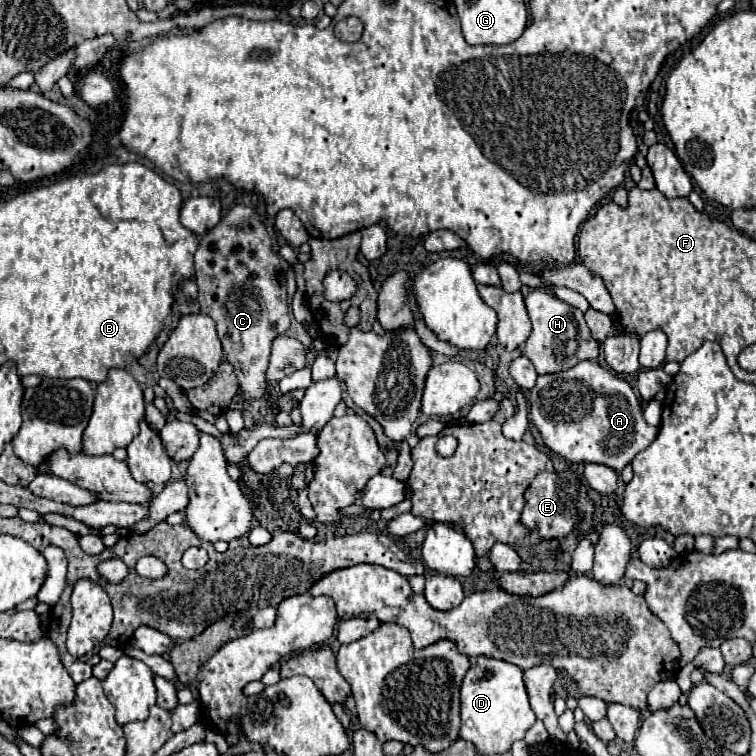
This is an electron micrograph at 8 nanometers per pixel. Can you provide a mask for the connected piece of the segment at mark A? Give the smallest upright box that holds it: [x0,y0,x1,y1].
[529,362,657,472]

